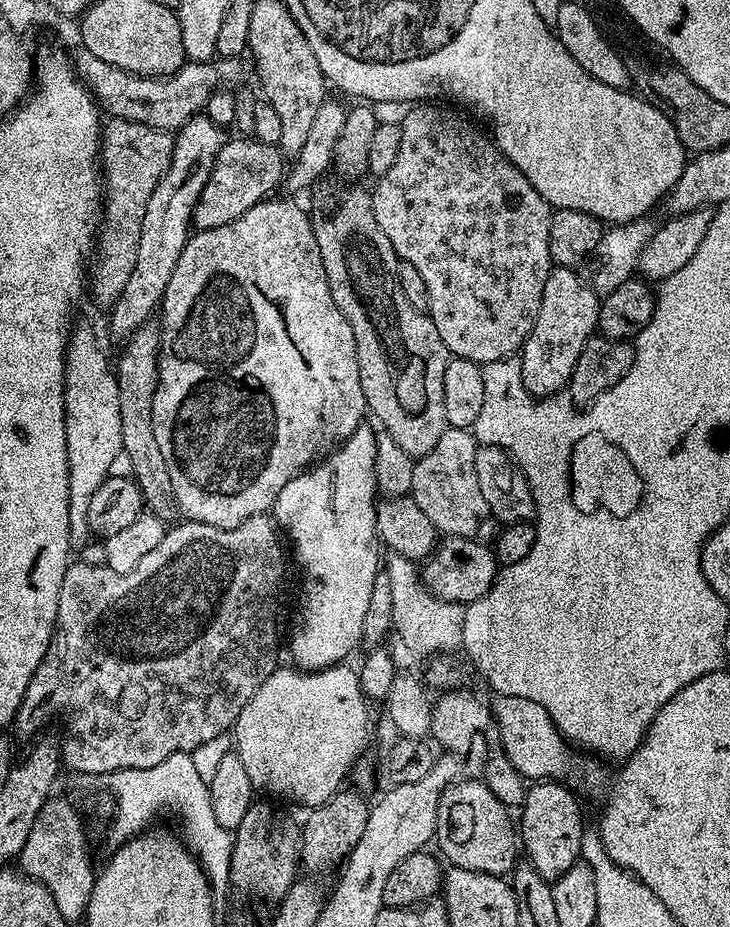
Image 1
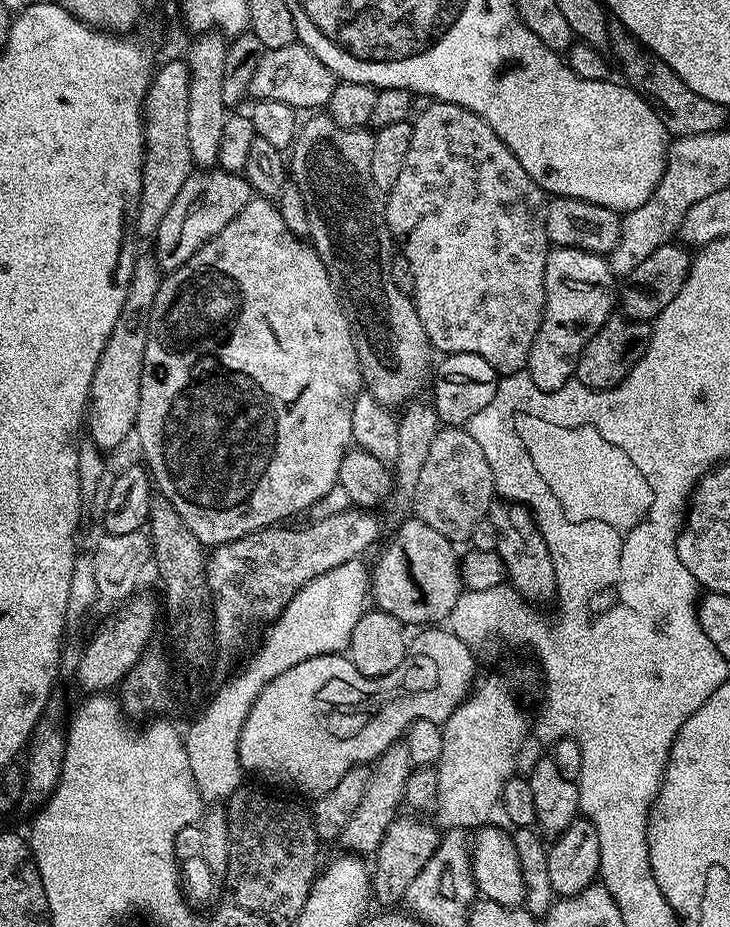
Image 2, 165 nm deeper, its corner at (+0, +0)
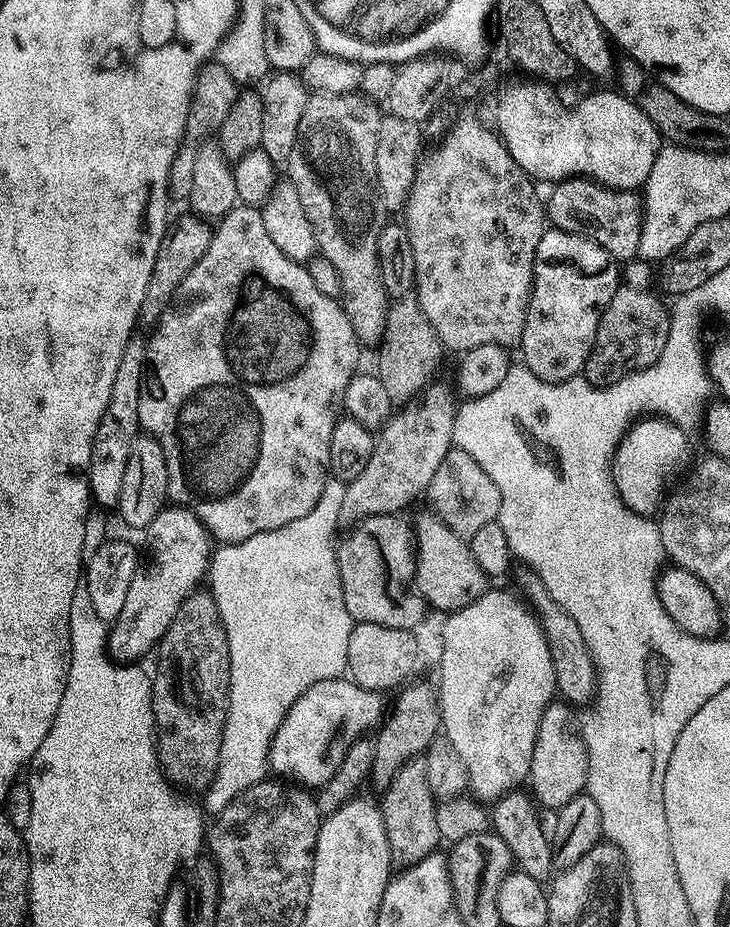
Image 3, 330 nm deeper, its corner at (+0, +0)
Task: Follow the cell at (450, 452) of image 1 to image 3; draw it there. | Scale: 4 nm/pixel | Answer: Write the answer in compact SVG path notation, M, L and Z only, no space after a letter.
M459 450L448 452L446 458L442 458L442 466L438 466L434 474L431 492L432 500L436 503L435 511L440 519L464 540L471 541L472 536L482 530L482 526L497 523L500 491L498 486L494 486L494 478L490 478L490 474L486 474L486 470L482 470L482 466L478 466L478 462L470 458L470 454Z

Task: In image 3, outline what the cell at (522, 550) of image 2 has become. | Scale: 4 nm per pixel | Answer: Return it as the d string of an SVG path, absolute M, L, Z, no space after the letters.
M531 574L525 576L524 590L528 594L528 596L526 595L527 601L539 616L546 634L546 642L550 646L550 658L554 662L557 693L569 705L591 705L598 693L596 663L592 657L590 646L586 646L586 638L582 638L582 630L578 630L578 622L574 622L574 618L570 618L570 614L566 614L566 610L562 610L562 606L558 606L558 602L550 598L546 586L542 586L542 582L536 576Z

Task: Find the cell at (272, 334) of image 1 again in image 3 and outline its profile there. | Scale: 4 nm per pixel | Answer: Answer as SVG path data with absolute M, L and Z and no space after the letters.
M237 206L229 210L219 222L215 225L214 231L211 233L208 249L206 254L202 254L202 258L194 266L194 270L190 270L190 274L180 283L178 290L174 294L174 298L170 302L170 306L166 310L166 314L159 321L156 331L153 333L154 340L146 347L146 383L140 393L140 401L138 402L138 418L140 419L141 429L147 435L153 436L158 442L158 446L162 446L162 454L166 454L166 470L168 471L168 498L173 505L189 508L207 528L220 544L237 544L246 538L254 538L254 534L262 534L263 532L273 532L287 524L298 522L298 518L302 518L305 514L310 514L310 510L314 510L314 502L318 502L318 498L322 498L322 490L326 486L326 482L330 479L330 434L334 434L334 426L342 412L342 401L344 399L344 391L346 386L352 381L352 377L357 375L358 367L356 363L360 360L360 351L362 345L354 334L354 326L350 326L350 318L344 313L343 303L334 297L327 297L322 294L314 284L313 278L308 273L307 267L303 264L295 264L290 258L286 258L286 254L282 254L282 250L278 250L278 246L274 246L274 241L270 238L270 234L266 234L266 222L259 207Z

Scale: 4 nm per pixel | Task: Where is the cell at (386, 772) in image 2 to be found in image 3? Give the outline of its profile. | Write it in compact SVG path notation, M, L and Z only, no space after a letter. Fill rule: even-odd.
M409 682L395 693L396 701L390 704L374 739L374 762L370 780L377 784L380 790L388 788L394 780L394 774L408 760L420 758L427 753L428 748L441 735L440 697L437 689L428 684ZM380 732L380 733L379 733ZM437 735L437 736L436 736Z

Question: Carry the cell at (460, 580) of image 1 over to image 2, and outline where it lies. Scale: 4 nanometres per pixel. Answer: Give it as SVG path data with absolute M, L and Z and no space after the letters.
M409 518L399 525L400 533L384 548L384 553L376 560L372 572L370 568L370 600L377 609L394 618L398 618L405 626L436 626L447 621L454 610L458 598L462 595L462 577L460 575L461 557L456 556L457 545L447 540L434 526L426 526L426 522Z

